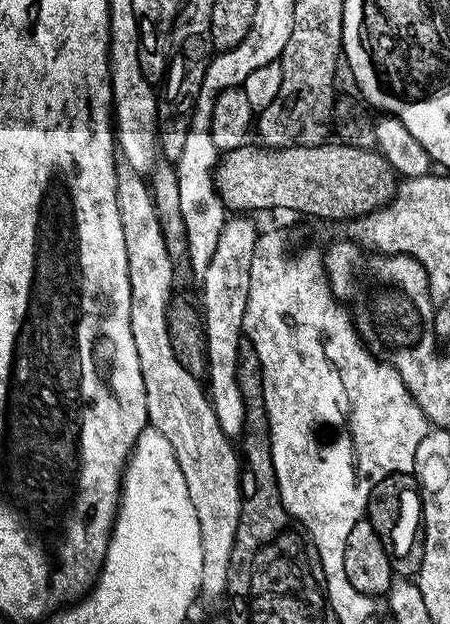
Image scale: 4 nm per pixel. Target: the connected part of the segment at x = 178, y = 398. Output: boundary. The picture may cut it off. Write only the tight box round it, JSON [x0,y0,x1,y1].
[116,162,242,600]

